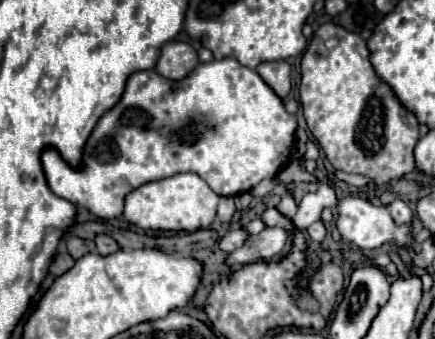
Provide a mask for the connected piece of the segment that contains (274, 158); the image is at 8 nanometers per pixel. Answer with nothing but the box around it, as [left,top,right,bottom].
[43,59,297,219]

